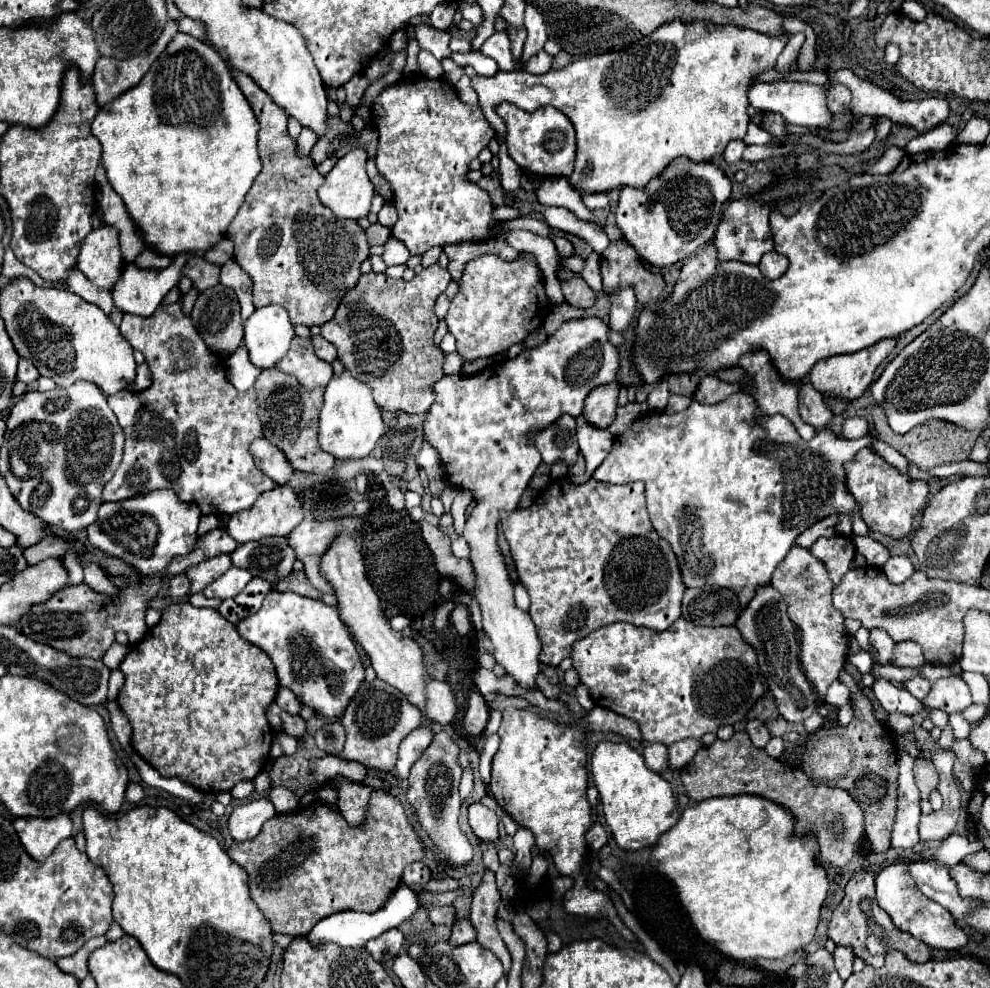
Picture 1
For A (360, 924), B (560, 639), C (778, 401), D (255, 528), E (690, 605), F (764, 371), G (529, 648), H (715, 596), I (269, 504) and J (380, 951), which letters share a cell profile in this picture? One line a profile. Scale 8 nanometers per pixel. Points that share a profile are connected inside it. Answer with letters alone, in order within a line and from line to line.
A
B
C F
D I
E H
G
J

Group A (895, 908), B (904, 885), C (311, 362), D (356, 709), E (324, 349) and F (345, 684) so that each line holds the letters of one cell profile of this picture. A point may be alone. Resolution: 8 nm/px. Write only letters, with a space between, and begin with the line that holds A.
A B
C
D
E
F

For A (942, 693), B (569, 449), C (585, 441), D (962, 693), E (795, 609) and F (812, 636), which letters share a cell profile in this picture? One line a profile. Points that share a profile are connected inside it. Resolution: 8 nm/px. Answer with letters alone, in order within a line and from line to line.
A D
B
C
E F

